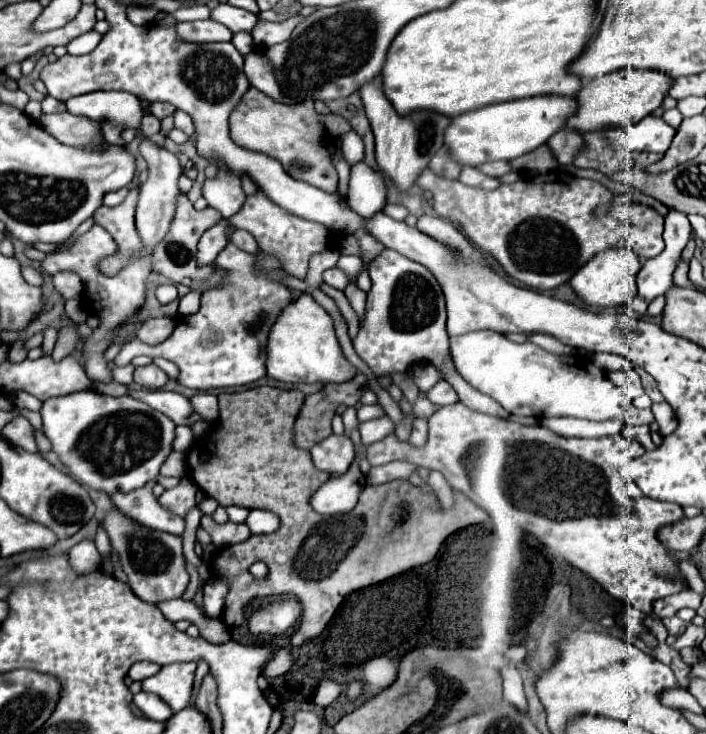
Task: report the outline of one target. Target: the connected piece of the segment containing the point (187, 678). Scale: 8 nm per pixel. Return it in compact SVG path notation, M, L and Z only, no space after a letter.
M194 662L162 666L158 674L142 682L142 690L158 694L166 704L172 706L174 712L180 712L190 702L194 688L194 670L196 670Z

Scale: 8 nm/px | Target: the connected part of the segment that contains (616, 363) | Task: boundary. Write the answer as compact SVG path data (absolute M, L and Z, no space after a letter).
M594 354L594 364L598 368L602 368L604 372L614 372L614 370L630 372L634 368L628 360L624 360L622 356L616 356L616 354Z

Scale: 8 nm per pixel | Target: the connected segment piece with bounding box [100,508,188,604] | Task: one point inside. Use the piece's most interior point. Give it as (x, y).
(153, 561)

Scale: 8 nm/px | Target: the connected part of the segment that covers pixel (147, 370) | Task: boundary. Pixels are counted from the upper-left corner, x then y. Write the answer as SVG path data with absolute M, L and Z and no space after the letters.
M150 364L150 366L142 366L142 368L136 368L134 372L134 382L142 388L148 388L148 390L158 390L158 388L164 388L164 384L168 382L168 376L156 366L156 364Z

